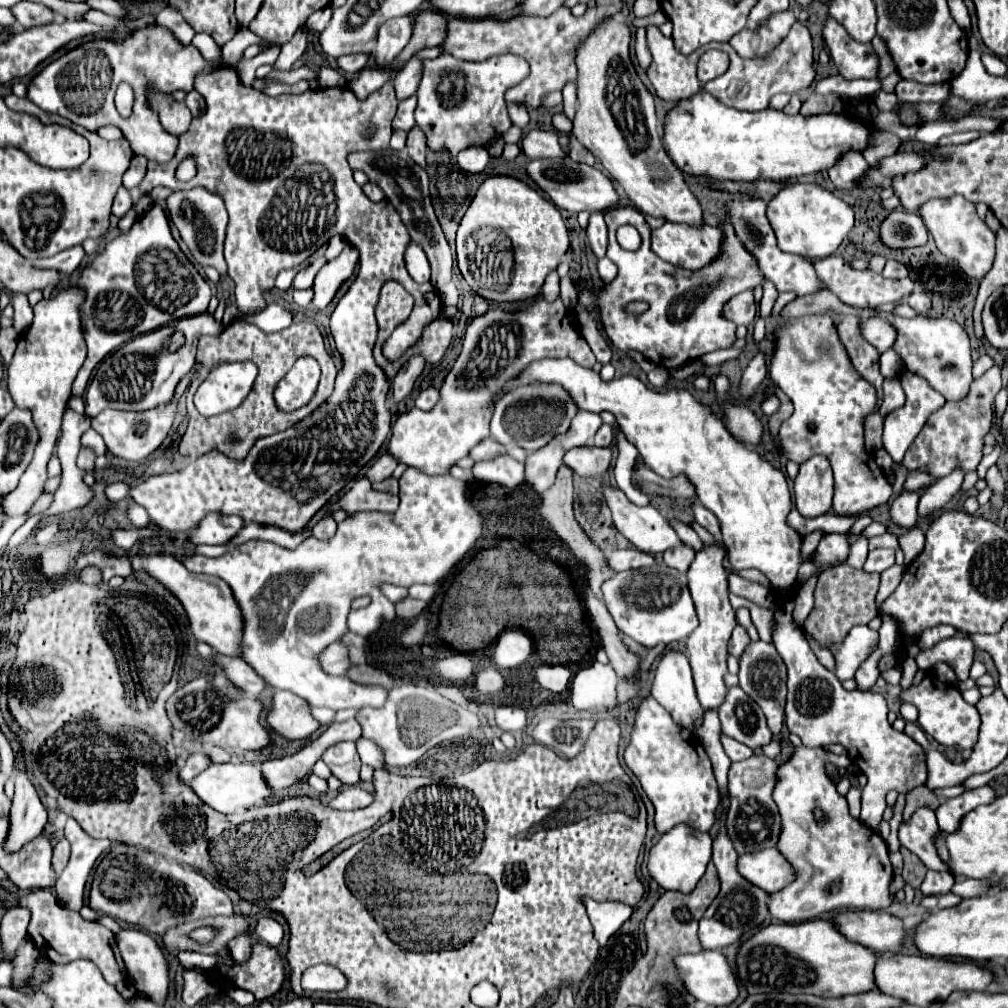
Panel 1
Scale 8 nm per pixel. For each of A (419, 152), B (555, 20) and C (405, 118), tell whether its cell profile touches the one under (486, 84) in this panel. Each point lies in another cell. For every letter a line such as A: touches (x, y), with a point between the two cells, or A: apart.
A: touches (424, 135)
B: touches (491, 57)
C: touches (415, 108)

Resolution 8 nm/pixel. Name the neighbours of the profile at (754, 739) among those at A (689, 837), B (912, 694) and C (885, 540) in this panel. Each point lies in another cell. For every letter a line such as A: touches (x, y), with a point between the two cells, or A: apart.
A: apart
B: apart
C: apart

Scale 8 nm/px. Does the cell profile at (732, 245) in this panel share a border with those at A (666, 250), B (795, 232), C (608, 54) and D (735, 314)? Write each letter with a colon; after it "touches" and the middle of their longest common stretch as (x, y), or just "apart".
A: touches (686, 268)
B: apart
C: touches (637, 208)
D: touches (727, 301)

